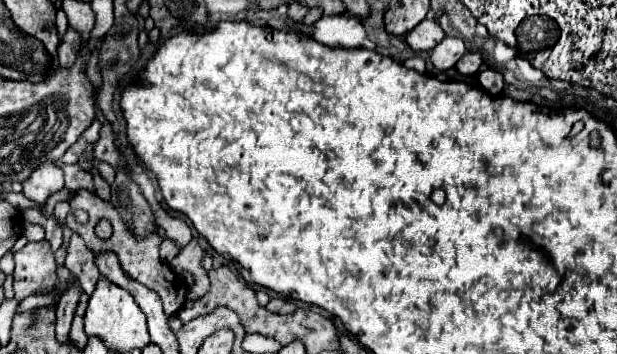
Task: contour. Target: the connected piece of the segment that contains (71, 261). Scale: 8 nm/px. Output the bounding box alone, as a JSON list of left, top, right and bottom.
[65,236,101,294]

